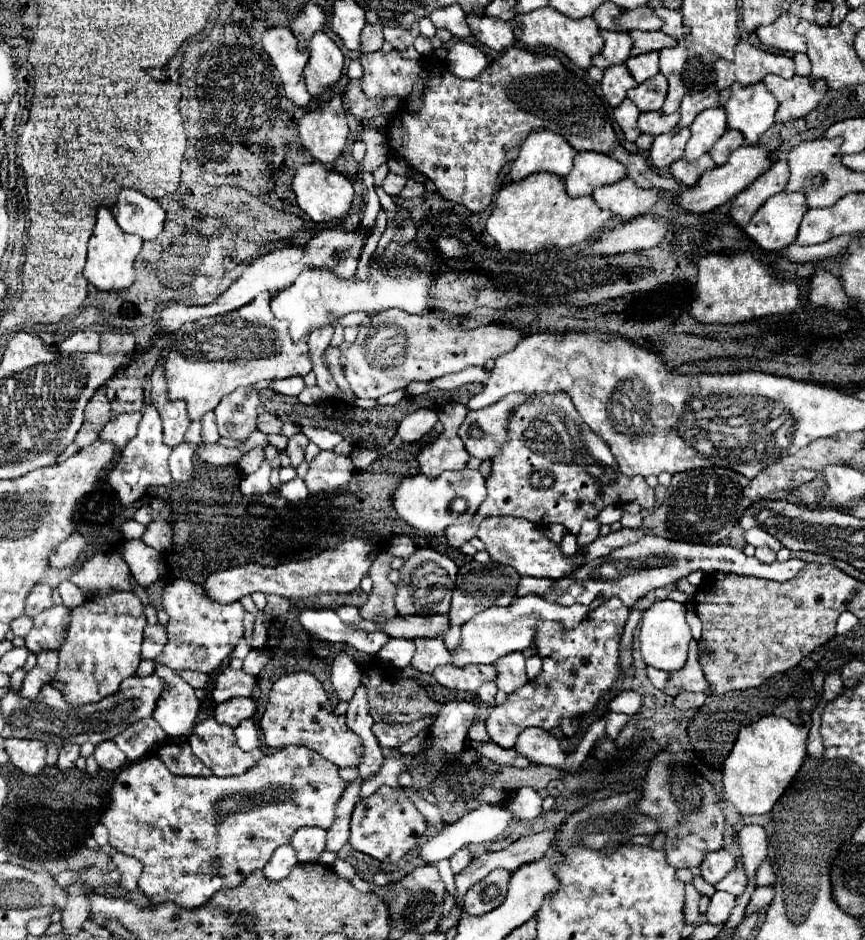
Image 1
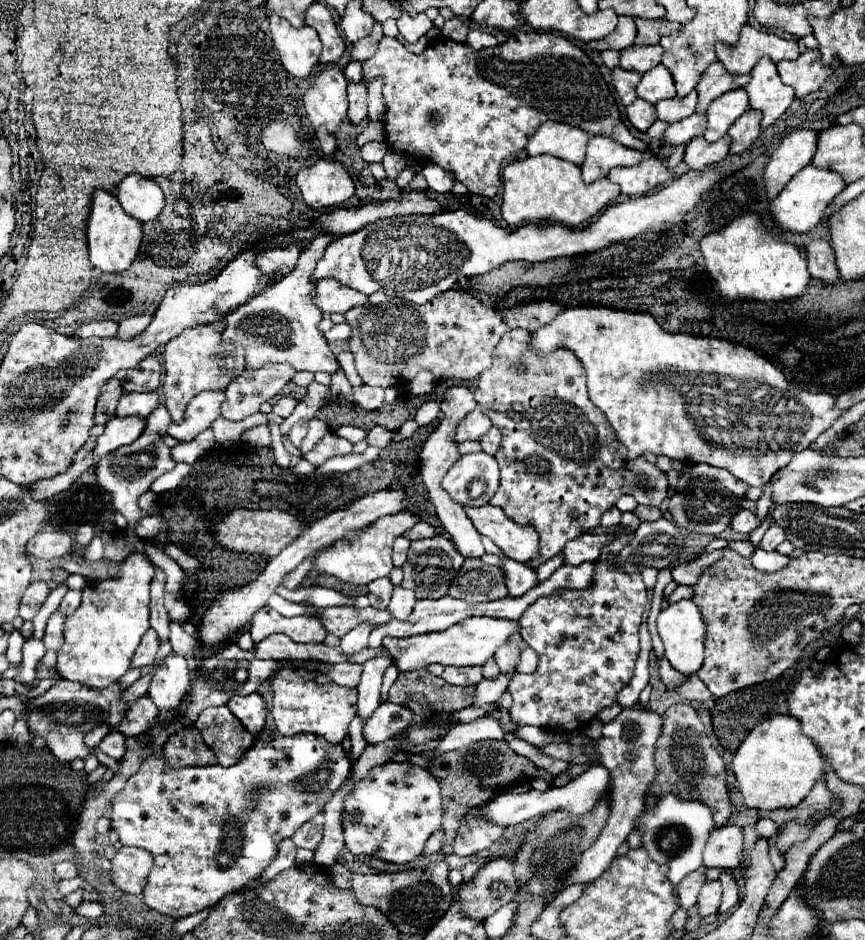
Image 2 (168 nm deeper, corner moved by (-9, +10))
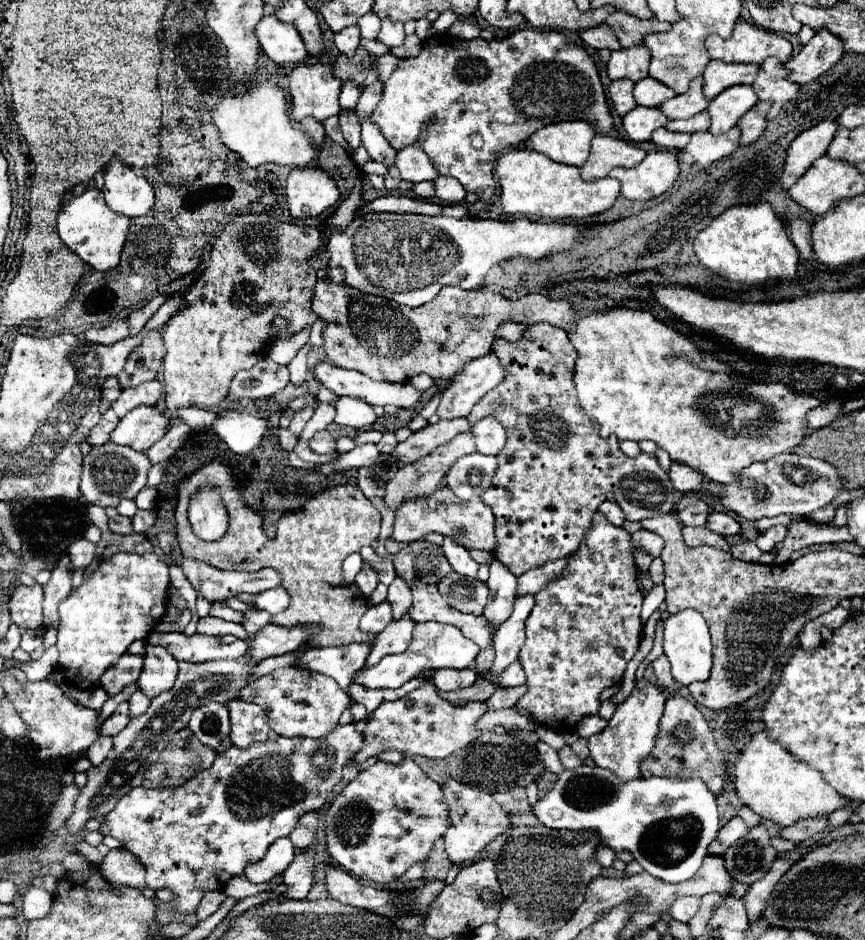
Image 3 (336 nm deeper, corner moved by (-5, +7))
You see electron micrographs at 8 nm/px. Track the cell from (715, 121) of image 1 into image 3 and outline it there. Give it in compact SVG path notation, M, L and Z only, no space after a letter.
M729 86L717 98L711 100L707 112L711 114L711 132L725 134L731 130L739 118L757 104L757 94L751 86Z

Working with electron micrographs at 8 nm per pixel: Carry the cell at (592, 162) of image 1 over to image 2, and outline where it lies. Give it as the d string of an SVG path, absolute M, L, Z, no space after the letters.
M597 135L589 139L587 145L587 157L581 165L581 175L585 183L593 183L601 177L605 177L613 167L633 167L643 159L639 151L633 151L629 147L623 147L621 143Z

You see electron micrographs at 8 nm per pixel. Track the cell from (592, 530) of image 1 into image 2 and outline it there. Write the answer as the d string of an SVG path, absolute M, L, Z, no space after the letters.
M611 507L611 509L607 509L607 511L603 513L603 517L601 517L601 527L617 525L617 523L619 523L619 519L621 519L619 509L617 509L617 507Z

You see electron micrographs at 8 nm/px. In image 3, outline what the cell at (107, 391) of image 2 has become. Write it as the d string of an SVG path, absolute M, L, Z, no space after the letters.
M107 378L103 382L103 396L101 396L101 412L105 412L107 408L111 408L111 404L119 398L121 394L121 386L117 382L117 378Z

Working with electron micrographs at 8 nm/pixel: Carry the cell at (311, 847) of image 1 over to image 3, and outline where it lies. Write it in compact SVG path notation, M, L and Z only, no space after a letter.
M305 812L297 824L297 828L293 830L293 834L289 836L293 840L293 844L301 850L307 850L311 844L313 844L313 838L317 834L317 826L319 826L319 820L317 820L317 812Z

